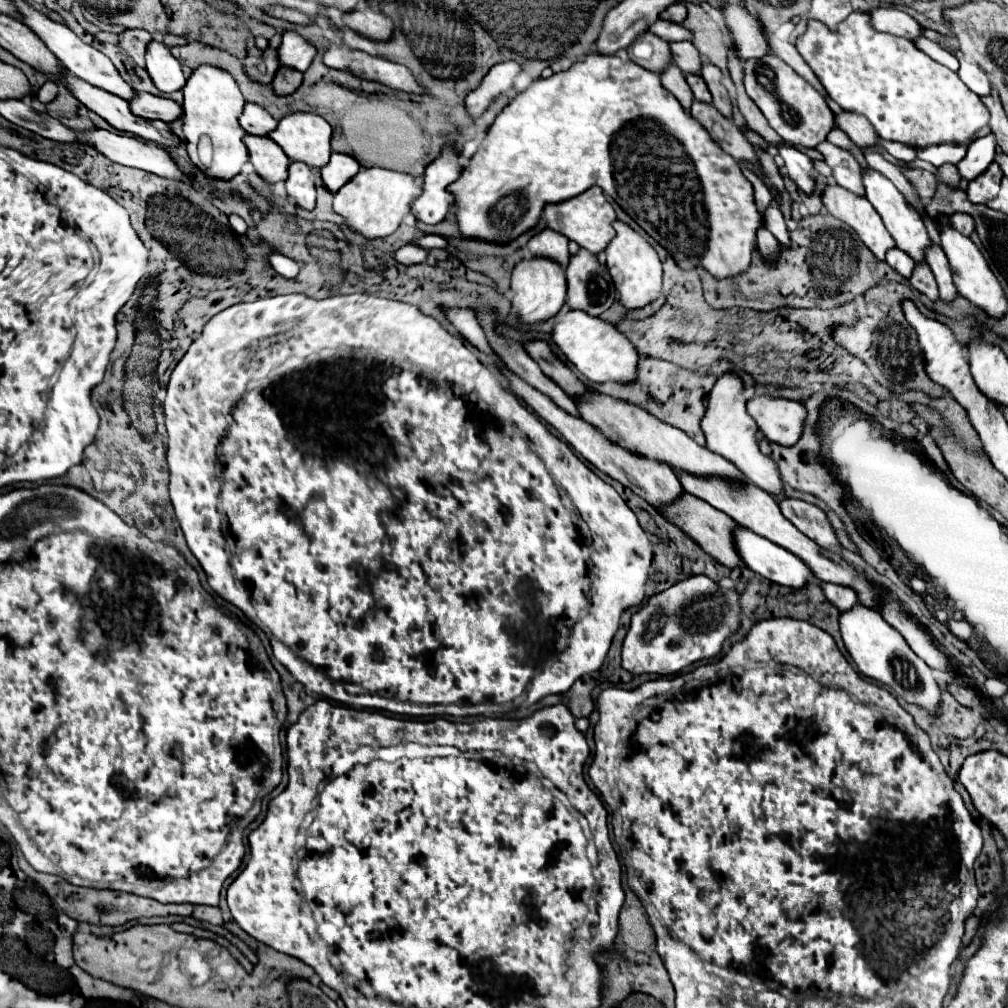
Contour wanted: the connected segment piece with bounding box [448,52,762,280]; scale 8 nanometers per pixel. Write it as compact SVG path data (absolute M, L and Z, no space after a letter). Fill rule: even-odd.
M596 52L588 54L584 62L576 62L572 64L572 68L568 72L558 72L548 80L536 80L530 84L528 90L520 92L492 122L492 126L488 128L486 138L480 142L478 152L470 158L470 164L466 170L462 170L460 178L450 184L448 192L452 192L454 196L454 204L456 204L456 222L458 222L458 230L462 234L462 238L468 240L482 240L482 242L494 242L494 244L510 244L512 240L516 240L518 236L522 236L524 232L528 232L530 228L534 228L540 220L540 214L544 210L546 204L558 204L564 202L568 198L574 198L578 194L582 194L584 190L592 188L592 186L600 186L608 196L614 198L614 202L626 212L630 214L630 218L642 228L646 230L648 236L652 236L672 258L674 262L682 268L682 270L692 270L692 268L704 268L708 270L714 278L722 280L722 278L732 278L738 274L744 274L750 264L752 264L752 254L756 250L756 232L762 226L762 214L758 212L756 204L754 204L754 190L752 184L744 178L742 170L738 168L738 162L726 154L718 142L714 142L710 138L710 134L702 128L702 124L698 124L698 120L694 116L690 116L688 112L684 112L684 108L680 106L680 102L666 92L666 88L660 84L660 76L640 68L634 62L624 62L618 56L596 56Z

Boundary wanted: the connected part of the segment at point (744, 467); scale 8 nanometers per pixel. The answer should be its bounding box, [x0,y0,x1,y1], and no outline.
[702,374,782,494]

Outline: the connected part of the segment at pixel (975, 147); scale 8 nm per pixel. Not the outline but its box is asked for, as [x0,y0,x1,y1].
[956,134,996,182]

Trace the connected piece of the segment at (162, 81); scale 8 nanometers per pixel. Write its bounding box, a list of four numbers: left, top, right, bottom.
[146,40,186,94]

